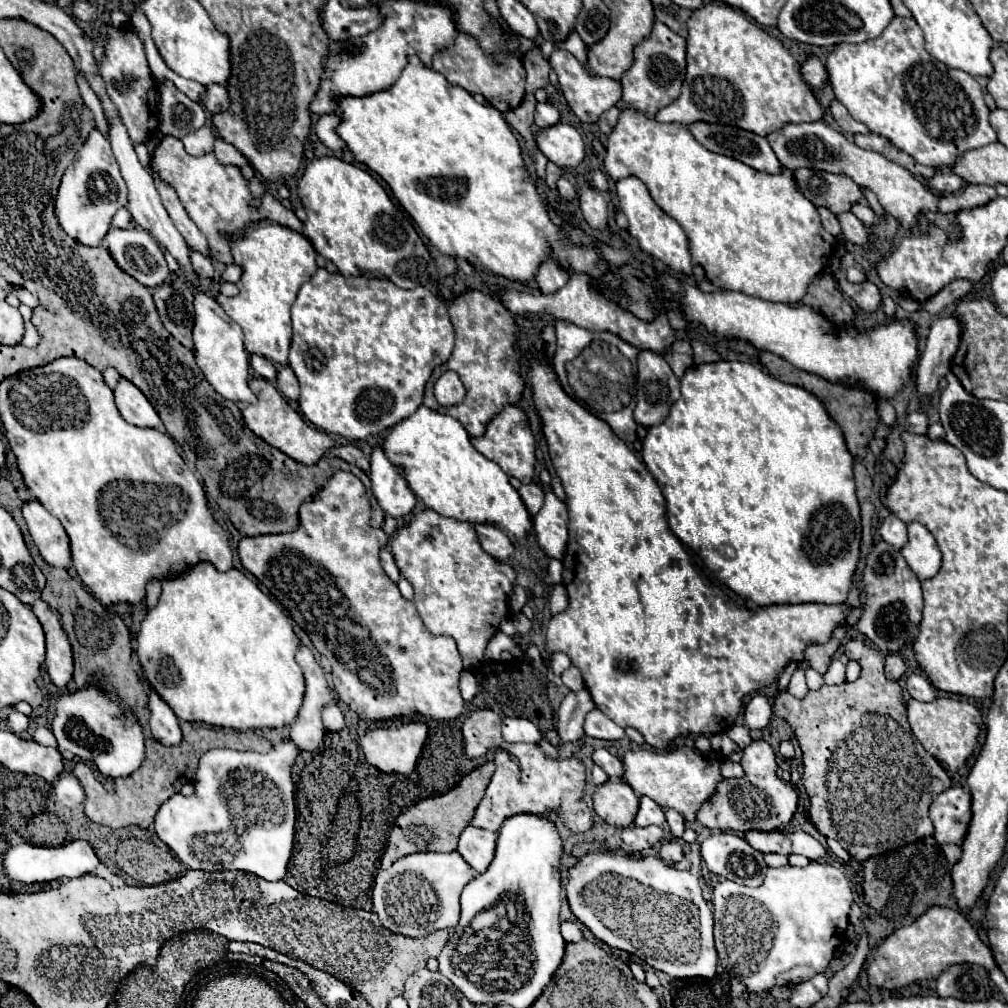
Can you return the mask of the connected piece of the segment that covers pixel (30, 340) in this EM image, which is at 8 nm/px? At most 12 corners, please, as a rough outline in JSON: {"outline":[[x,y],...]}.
{"outline":[[28,321],[22,345],[36,347],[40,343],[38,329]]}

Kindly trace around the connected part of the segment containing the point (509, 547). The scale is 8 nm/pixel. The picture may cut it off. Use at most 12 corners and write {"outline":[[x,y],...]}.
{"outline":[[474,525],[482,549],[498,561],[514,553],[494,525]]}

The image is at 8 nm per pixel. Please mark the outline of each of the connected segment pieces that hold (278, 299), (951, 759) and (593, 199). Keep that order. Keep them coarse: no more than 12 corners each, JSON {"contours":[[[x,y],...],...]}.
{"contours":[[[278,223],[230,239],[244,273],[218,295],[248,353],[288,363],[290,307],[316,249]],[[956,697],[910,699],[912,733],[948,773],[978,745],[982,715]],[[592,189],[578,191],[584,219],[594,229],[608,225],[608,205]]]}

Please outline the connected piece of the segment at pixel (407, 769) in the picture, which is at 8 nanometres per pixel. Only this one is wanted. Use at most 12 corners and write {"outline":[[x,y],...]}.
{"outline":[[428,725],[374,729],[358,739],[370,765],[412,773]]}

